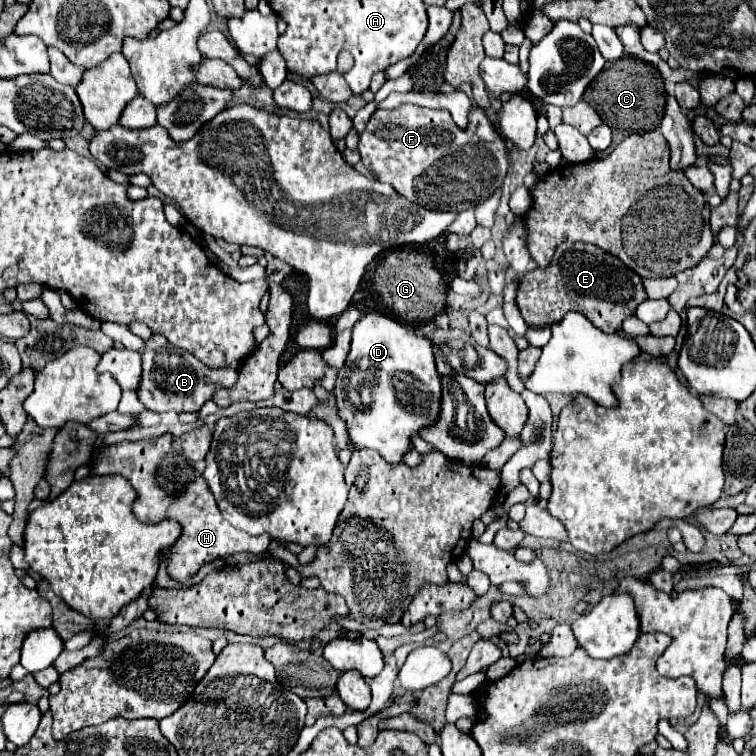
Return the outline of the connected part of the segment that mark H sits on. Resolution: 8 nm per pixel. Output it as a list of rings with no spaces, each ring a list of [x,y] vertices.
[[[161,434],[157,438],[139,440],[139,442],[119,442],[109,446],[99,446],[95,452],[95,458],[91,460],[91,474],[93,476],[123,476],[131,482],[131,486],[137,490],[137,498],[133,502],[133,514],[147,524],[163,522],[163,520],[177,520],[183,528],[177,542],[169,548],[163,548],[159,554],[159,562],[167,566],[167,574],[179,582],[185,584],[193,574],[199,572],[203,564],[209,564],[217,558],[227,558],[231,554],[239,552],[251,552],[251,554],[265,554],[271,542],[269,534],[261,536],[249,536],[225,522],[223,514],[217,508],[217,502],[207,488],[205,478],[199,472],[193,472],[193,480],[187,482],[185,490],[177,492],[175,498],[165,494],[163,488],[157,486],[157,474],[159,474],[159,462],[165,456],[177,454],[175,438],[173,434]]]

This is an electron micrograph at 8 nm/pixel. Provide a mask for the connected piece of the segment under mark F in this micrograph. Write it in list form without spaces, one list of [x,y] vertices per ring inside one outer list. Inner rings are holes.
[[[401,104],[395,110],[375,110],[359,138],[359,152],[365,168],[373,172],[379,182],[391,184],[413,204],[443,212],[463,212],[485,202],[497,188],[501,188],[509,170],[505,142],[477,106],[469,110],[467,128],[459,128],[447,110],[431,110],[415,104]]]

